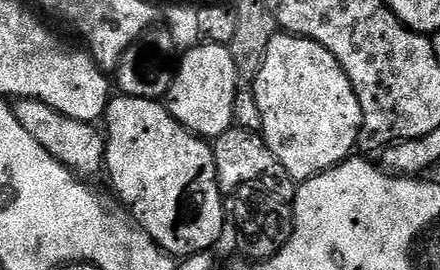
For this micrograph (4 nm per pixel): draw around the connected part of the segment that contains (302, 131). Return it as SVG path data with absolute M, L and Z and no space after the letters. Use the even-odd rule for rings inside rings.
M279 32L271 40L267 48L267 56L263 60L263 68L257 73L251 89L255 100L259 100L259 112L263 115L260 128L261 139L275 152L279 164L287 168L294 183L300 184L337 166L354 153L357 137L361 134L361 109L355 88L343 72L341 65L319 44L296 34Z

